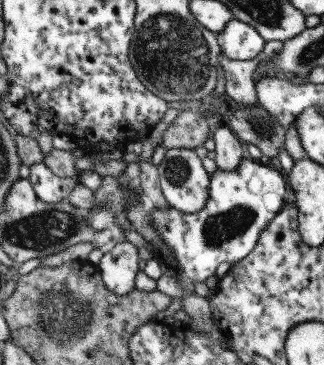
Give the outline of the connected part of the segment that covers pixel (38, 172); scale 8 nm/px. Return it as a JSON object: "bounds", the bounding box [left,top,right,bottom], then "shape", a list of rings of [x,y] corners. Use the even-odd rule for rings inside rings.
{"bounds":[27,162,78,203],"shape":[[[43,162],[30,165],[27,180],[36,197],[44,203],[64,202],[74,185],[78,184],[77,175],[58,178]]]}

